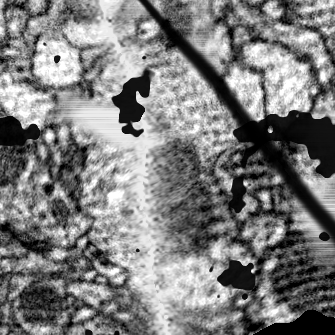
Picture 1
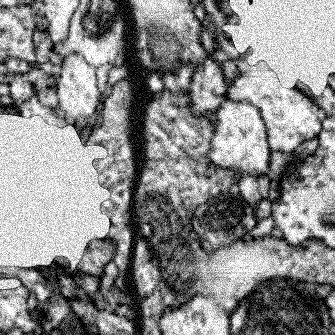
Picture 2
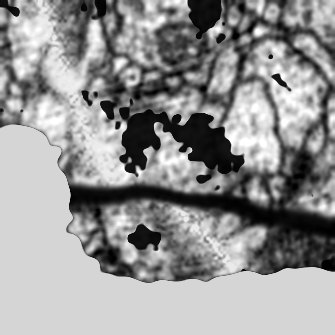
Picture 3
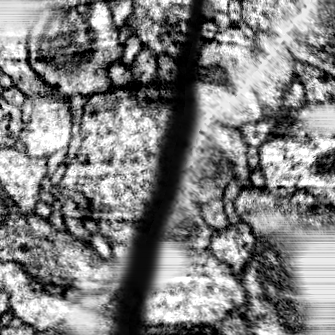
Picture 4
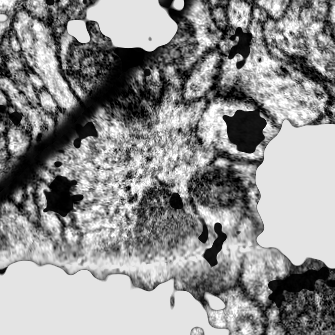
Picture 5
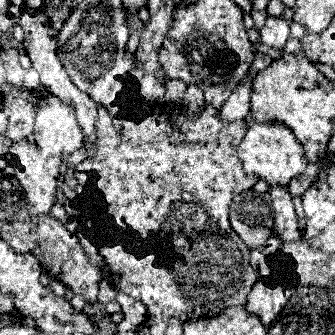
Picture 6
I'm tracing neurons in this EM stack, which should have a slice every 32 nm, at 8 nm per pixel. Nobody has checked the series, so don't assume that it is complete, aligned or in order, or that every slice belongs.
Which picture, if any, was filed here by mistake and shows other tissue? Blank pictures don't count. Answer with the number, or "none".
none

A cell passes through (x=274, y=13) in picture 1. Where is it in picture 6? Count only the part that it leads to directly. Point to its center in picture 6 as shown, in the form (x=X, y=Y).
(x=293, y=92)

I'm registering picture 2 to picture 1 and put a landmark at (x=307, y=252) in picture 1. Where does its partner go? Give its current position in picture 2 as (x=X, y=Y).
(x=273, y=303)

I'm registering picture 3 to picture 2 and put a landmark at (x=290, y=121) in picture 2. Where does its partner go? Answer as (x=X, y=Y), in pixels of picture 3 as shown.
(x=297, y=99)

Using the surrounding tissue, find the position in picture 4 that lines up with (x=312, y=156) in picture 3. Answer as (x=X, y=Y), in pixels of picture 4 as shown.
(x=294, y=108)

